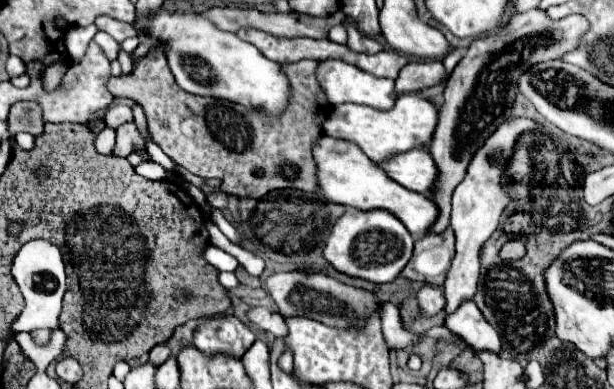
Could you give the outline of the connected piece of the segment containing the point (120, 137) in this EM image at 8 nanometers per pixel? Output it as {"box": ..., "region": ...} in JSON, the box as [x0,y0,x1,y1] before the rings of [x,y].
{"box":[115,125,147,157],"region":[[[129,125],[123,127],[121,133],[117,133],[117,145],[115,145],[115,155],[117,157],[127,157],[133,151],[141,151],[147,149],[147,141],[143,137],[143,133],[137,129],[137,125]]]}

